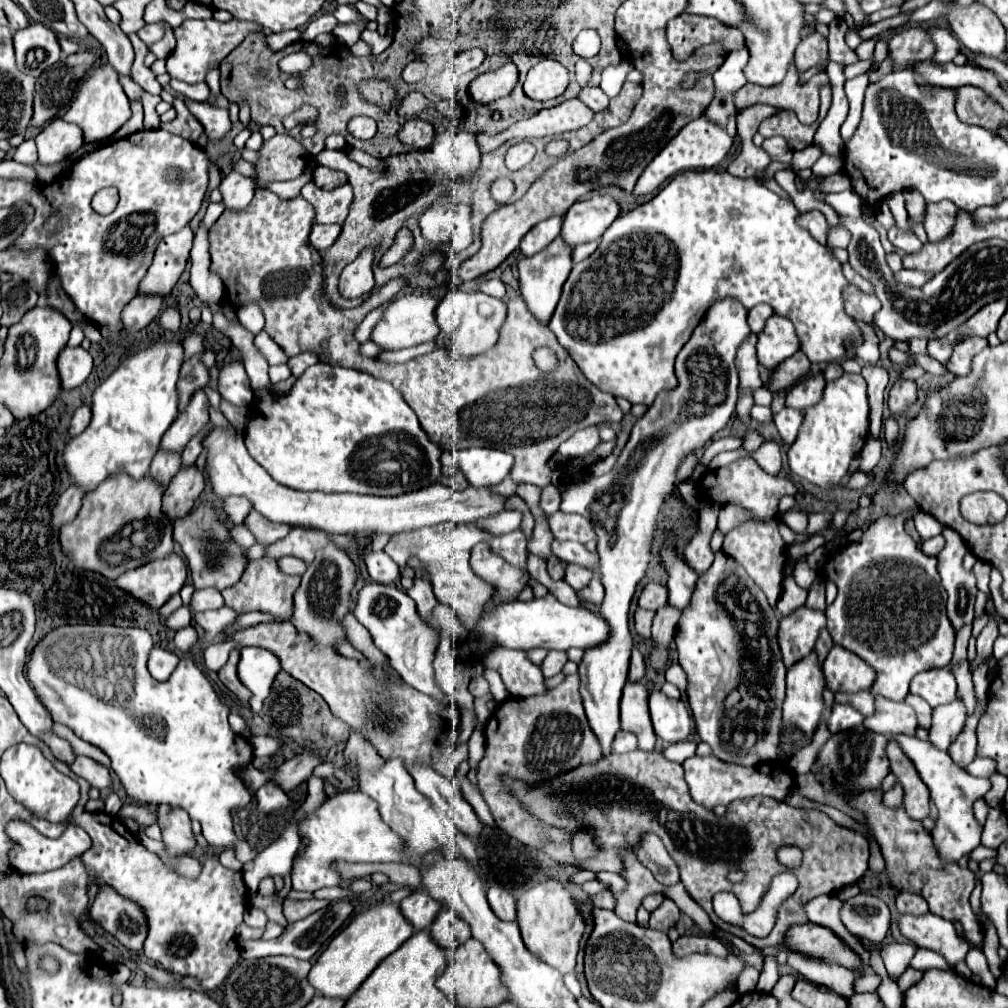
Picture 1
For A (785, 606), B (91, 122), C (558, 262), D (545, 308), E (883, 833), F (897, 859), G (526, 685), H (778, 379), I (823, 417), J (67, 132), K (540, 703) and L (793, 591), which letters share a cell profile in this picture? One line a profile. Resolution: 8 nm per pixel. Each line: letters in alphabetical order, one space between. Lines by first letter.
A L
B
C D
E F
G
H
I
J
K

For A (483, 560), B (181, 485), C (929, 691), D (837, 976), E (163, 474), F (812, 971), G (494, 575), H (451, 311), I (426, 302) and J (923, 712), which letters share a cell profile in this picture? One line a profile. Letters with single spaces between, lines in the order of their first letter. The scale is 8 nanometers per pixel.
A G
B
C
D F
E
H
I
J

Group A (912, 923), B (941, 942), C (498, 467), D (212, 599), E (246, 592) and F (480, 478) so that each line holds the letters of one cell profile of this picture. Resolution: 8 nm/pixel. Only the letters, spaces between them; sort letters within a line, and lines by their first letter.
A B
C F
D
E

